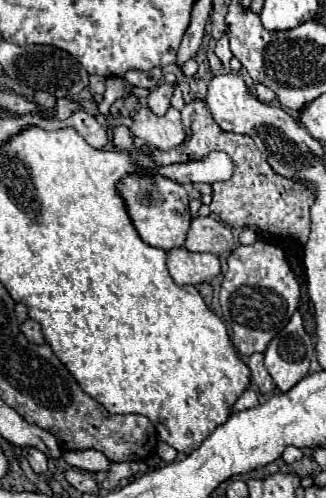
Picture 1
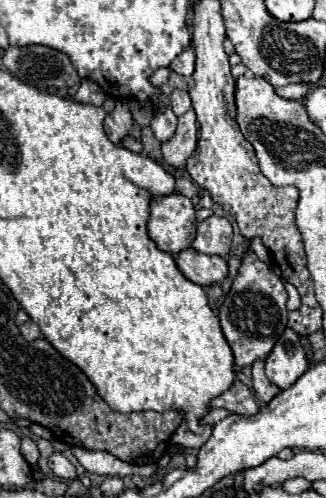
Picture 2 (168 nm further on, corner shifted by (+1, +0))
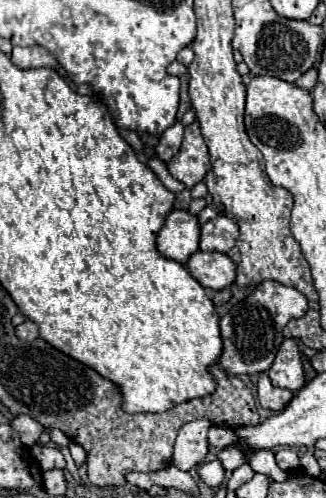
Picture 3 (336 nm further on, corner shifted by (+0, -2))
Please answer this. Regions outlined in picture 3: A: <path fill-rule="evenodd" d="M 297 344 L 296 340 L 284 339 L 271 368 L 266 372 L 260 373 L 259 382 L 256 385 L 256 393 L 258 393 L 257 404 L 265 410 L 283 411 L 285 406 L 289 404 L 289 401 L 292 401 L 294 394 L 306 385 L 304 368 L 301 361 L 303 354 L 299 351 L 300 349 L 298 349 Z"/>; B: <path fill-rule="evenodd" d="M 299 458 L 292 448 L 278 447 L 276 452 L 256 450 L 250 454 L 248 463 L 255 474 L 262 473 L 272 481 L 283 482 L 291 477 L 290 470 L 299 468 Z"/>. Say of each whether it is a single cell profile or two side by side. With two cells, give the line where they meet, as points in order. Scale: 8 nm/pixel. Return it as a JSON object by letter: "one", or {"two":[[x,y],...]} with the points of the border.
{"A":{"two":[[266,372],[266,375],[274,385],[287,388],[293,394]]},"B":{"two":[[274,452],[273,455],[276,463],[289,472]]}}

